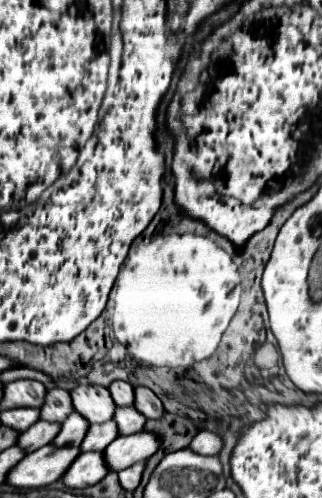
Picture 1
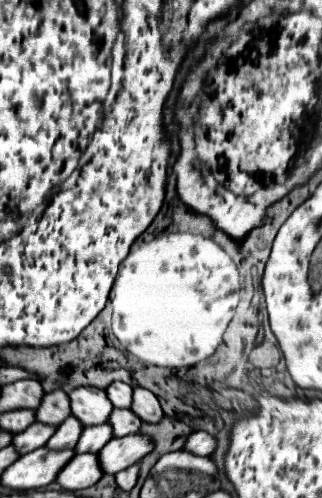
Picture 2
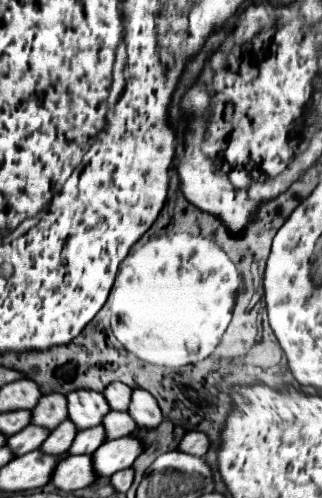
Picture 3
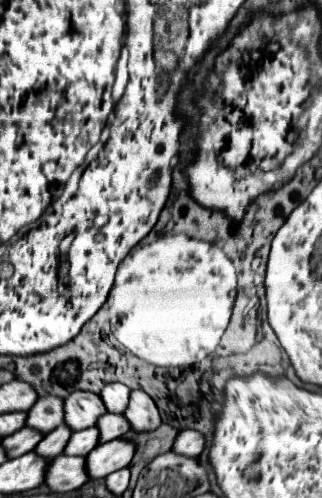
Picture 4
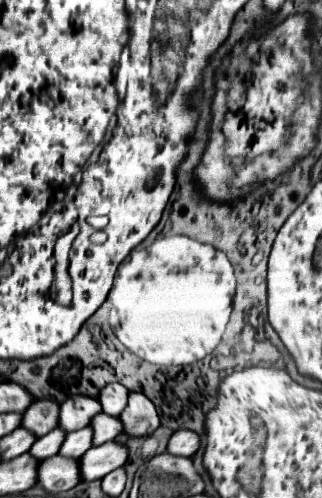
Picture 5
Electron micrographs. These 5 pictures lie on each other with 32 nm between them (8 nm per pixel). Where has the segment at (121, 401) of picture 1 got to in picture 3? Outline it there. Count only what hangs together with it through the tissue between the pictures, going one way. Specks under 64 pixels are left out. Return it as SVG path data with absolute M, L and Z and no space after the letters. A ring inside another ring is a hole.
M116 382L116 410L126 410L130 404L130 386Z

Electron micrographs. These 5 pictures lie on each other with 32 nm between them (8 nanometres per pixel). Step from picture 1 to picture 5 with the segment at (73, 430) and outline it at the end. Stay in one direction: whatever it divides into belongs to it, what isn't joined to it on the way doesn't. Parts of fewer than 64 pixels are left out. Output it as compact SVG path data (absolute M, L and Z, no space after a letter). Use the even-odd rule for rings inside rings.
M54 428L52 432L48 432L48 436L42 436L36 440L36 444L30 448L30 454L38 460L44 460L48 456L56 456L60 450L60 444L64 442L64 432L62 428Z

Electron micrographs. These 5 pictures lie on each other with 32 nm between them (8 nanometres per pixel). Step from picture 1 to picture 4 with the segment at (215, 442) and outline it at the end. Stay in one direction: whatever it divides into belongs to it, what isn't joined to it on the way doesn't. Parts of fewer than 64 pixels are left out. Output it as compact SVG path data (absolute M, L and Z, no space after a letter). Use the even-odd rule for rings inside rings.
M182 430L174 442L174 452L184 456L200 456L204 452L204 436L196 430Z

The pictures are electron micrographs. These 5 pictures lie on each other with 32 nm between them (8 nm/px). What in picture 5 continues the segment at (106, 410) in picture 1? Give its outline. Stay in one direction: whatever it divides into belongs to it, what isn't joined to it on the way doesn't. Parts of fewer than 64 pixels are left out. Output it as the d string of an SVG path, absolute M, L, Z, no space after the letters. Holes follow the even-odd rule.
M88 394L70 396L60 406L60 428L64 428L66 432L86 428L90 426L92 416L100 412L102 412L100 400L96 400L94 396L88 396Z

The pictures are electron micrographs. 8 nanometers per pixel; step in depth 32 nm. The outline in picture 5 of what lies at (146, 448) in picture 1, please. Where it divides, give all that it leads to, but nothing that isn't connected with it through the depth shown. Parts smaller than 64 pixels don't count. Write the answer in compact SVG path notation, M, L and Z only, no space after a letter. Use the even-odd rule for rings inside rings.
M108 442L108 444L102 444L102 446L94 446L80 458L82 478L86 482L104 478L108 472L122 468L128 462L128 456L130 456L128 446L118 444L118 442Z

